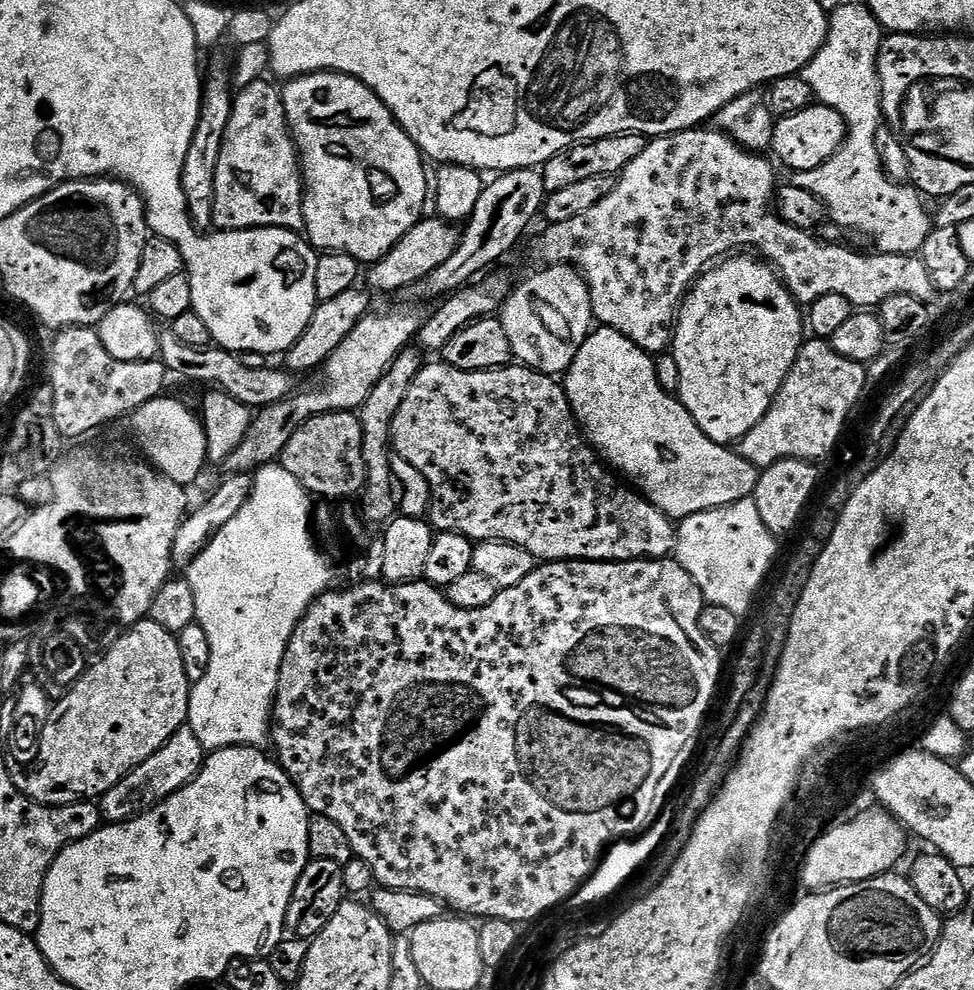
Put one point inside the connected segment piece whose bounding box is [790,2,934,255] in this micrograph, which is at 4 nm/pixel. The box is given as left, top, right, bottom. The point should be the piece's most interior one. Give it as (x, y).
(857, 194)

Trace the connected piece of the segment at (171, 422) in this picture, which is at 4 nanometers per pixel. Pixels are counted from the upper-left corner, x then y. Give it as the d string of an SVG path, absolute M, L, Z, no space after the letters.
M161 396L158 399L152 399L132 413L128 423L132 434L140 449L144 450L143 456L153 467L160 470L168 479L172 479L174 483L186 488L192 483L202 472L204 466L207 465L207 438L205 430L202 426L202 421L199 415L194 413L182 402L174 399Z

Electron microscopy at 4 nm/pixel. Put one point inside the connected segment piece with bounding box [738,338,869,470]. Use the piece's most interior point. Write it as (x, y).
(805, 421)

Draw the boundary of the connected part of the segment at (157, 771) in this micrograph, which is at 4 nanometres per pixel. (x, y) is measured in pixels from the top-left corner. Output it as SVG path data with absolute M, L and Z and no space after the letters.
M186 726L180 728L164 743L162 750L150 754L146 762L130 769L117 784L106 790L104 796L99 797L101 817L109 824L121 824L161 804L166 797L186 786L199 774L205 755L206 749L202 742L198 742L198 738L194 738L194 730Z

